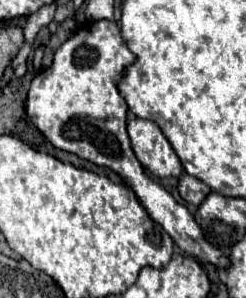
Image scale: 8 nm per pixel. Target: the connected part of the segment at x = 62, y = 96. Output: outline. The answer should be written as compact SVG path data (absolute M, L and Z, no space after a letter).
M116 21L88 23L64 41L56 51L52 65L32 79L26 99L26 115L54 147L118 173L134 191L150 219L162 225L182 251L224 269L228 257L222 257L222 253L202 237L198 223L184 205L176 203L160 183L146 177L144 167L130 147L126 133L128 105L118 91L118 83L124 77L126 67L134 61L136 55L126 47Z

